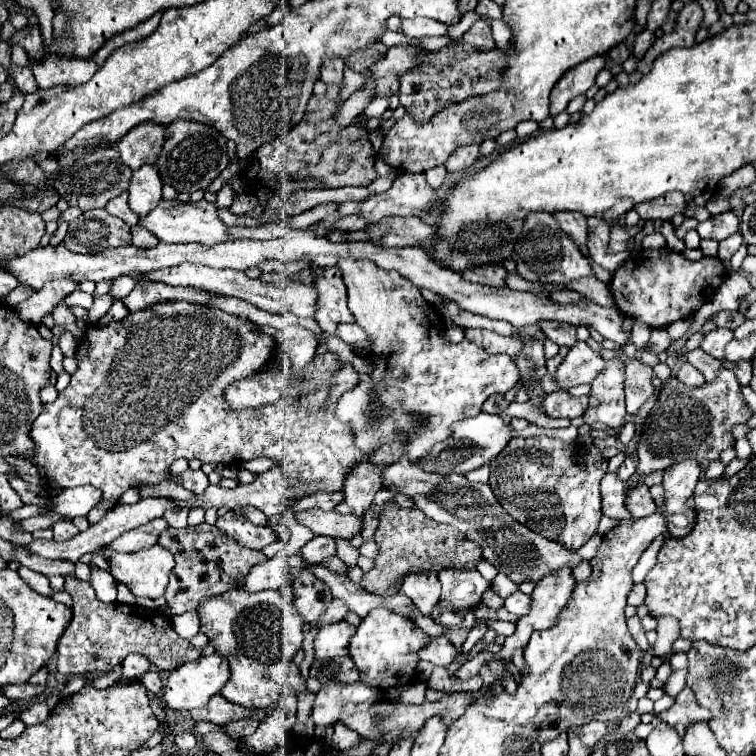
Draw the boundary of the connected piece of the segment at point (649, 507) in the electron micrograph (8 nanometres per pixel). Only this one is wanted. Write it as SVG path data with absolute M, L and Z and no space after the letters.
M640 484L640 486L634 486L626 492L626 508L628 512L634 516L634 518L642 518L646 514L652 514L656 512L656 504L650 496L650 490L646 484Z

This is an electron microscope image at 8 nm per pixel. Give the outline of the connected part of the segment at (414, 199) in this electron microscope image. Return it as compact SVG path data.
M402 172L388 192L358 202L358 216L366 222L378 222L384 216L426 216L434 208L434 202L436 194L424 174Z

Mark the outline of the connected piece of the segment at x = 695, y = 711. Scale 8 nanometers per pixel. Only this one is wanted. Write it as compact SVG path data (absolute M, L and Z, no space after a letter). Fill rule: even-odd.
M684 688L682 694L676 698L676 704L672 708L668 708L666 712L662 712L660 718L664 722L668 722L670 726L674 726L682 737L690 724L700 722L700 720L708 720L710 712L702 710L702 706L698 706L694 702L694 694L690 694L690 690Z

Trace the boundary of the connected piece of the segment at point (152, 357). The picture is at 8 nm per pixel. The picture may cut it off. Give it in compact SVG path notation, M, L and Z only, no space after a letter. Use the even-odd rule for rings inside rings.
M160 302L158 306L150 306L150 310L142 310L142 312L138 312L138 314L128 314L124 320L120 320L120 322L110 322L108 326L104 326L104 328L90 328L86 334L84 334L84 338L82 338L82 342L80 342L80 346L78 346L78 352L76 352L76 356L78 356L78 370L72 374L72 382L58 394L58 398L54 400L54 402L50 402L50 404L44 404L44 408L42 408L42 414L34 420L34 426L32 426L32 434L30 434L30 438L32 438L32 442L34 442L34 456L30 456L28 460L40 470L40 474L44 476L44 478L48 478L50 482L54 482L56 486L60 486L60 488L72 488L72 486L80 486L80 484L92 484L92 486L96 486L96 488L100 488L102 490L102 500L96 504L96 507L93 508L87 518L91 525L100 522L106 514L108 514L108 510L116 504L116 500L128 490L128 488L132 488L132 486L144 486L144 484L148 484L148 486L152 486L152 484L160 484L162 480L168 480L170 478L170 466L172 466L172 462L174 460L178 460L178 458L186 458L186 460L200 460L200 462L212 462L212 464L234 464L234 462L246 462L248 460L248 456L266 456L266 458L270 458L270 460L274 460L274 462L278 462L278 464L282 464L284 466L284 470L286 470L286 474L290 474L290 476L298 476L298 478L304 478L304 480L320 480L320 482L326 482L326 490L328 492L318 492L318 494L310 494L310 496L306 496L306 498L302 498L302 500L298 500L296 502L296 506L294 506L294 510L310 510L310 508L322 508L322 510L334 510L342 500L344 500L344 494L342 492L338 492L338 490L342 490L344 488L344 474L354 466L354 464L358 464L358 462L364 462L366 460L366 454L364 452L360 452L356 446L354 446L354 436L352 436L352 430L350 430L350 426L346 426L346 424L342 424L342 422L338 422L336 418L334 418L334 406L336 406L336 400L338 400L338 394L342 394L342 392L346 392L346 390L350 390L350 388L354 388L354 382L358 382L358 372L352 368L352 366L342 366L342 368L338 368L336 366L336 356L334 354L330 354L330 352L326 352L324 354L324 358L314 358L314 352L316 352L316 346L318 346L318 340L314 338L314 334L310 332L310 330L306 330L306 328L302 328L302 326L286 326L284 330L280 330L278 332L278 336L276 336L276 352L274 352L274 340L270 338L270 336L266 336L266 334L262 334L256 326L252 326L250 322L246 322L244 318L238 318L238 316L232 316L232 314L226 314L226 312L222 312L222 310L218 310L218 308L214 308L214 306L198 306L198 304L186 304L186 302ZM230 384L230 402L228 402L228 398L222 394L222 390L226 388ZM328 404L328 410L326 410L326 414L320 414L320 408L322 406L326 406Z

